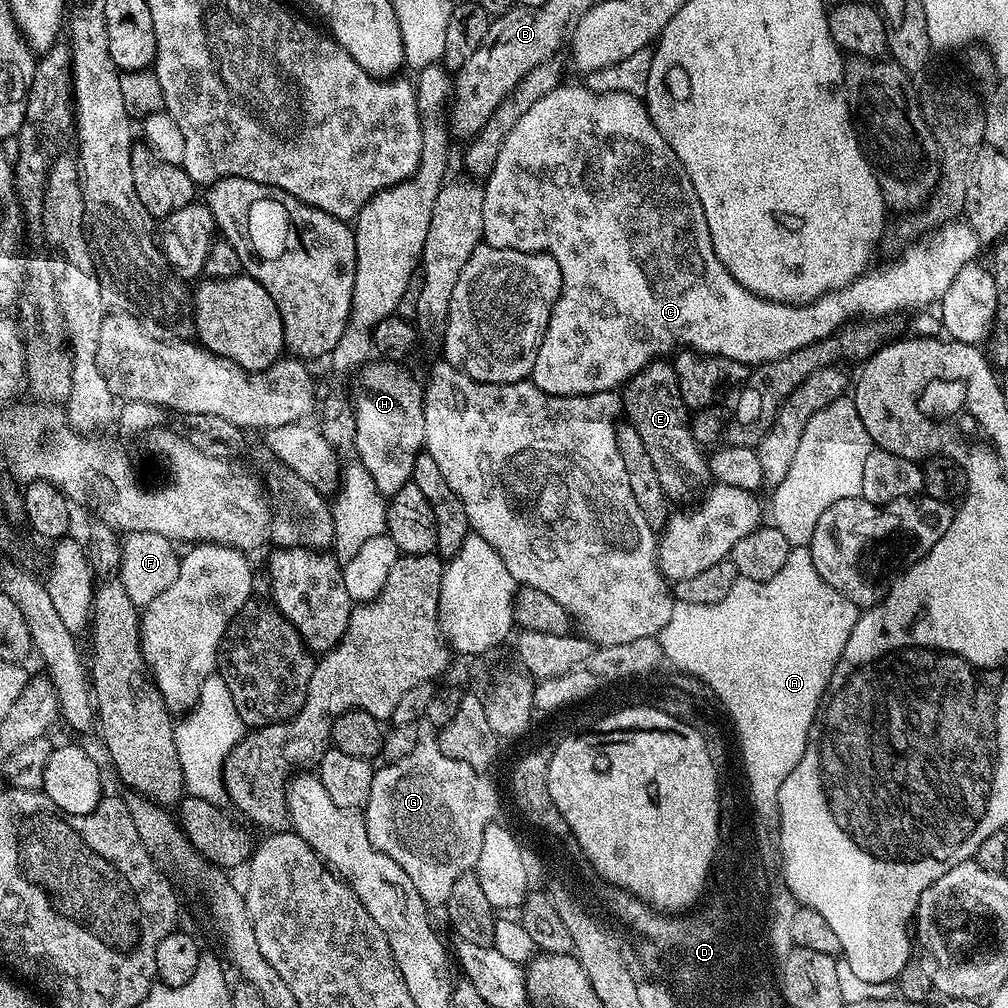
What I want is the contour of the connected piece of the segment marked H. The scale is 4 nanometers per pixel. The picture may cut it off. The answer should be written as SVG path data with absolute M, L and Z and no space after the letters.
M368 362L355 373L350 401L353 417L356 420L356 448L360 455L362 466L370 472L374 483L383 494L391 494L402 485L409 483L414 470L416 455L424 448L424 390L421 381L415 380L404 368L399 368L396 362Z

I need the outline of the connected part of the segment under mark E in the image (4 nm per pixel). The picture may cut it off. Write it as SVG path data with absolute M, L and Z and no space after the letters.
M657 358L638 370L623 385L622 412L627 423L637 428L669 501L684 500L692 495L695 497L701 490L709 487L708 461L705 453L700 453L703 452L702 446L692 433L690 410L682 402L682 390L678 390L675 363Z

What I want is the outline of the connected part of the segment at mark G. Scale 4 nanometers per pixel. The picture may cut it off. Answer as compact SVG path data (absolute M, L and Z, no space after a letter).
M421 742L406 754L406 758L381 765L372 773L372 793L366 805L370 842L410 874L418 894L425 898L447 898L454 882L475 869L478 854L482 854L482 834L486 826L493 823L493 794L488 784L481 780L484 772L466 766L466 762L458 762L458 758L450 758L436 742Z

